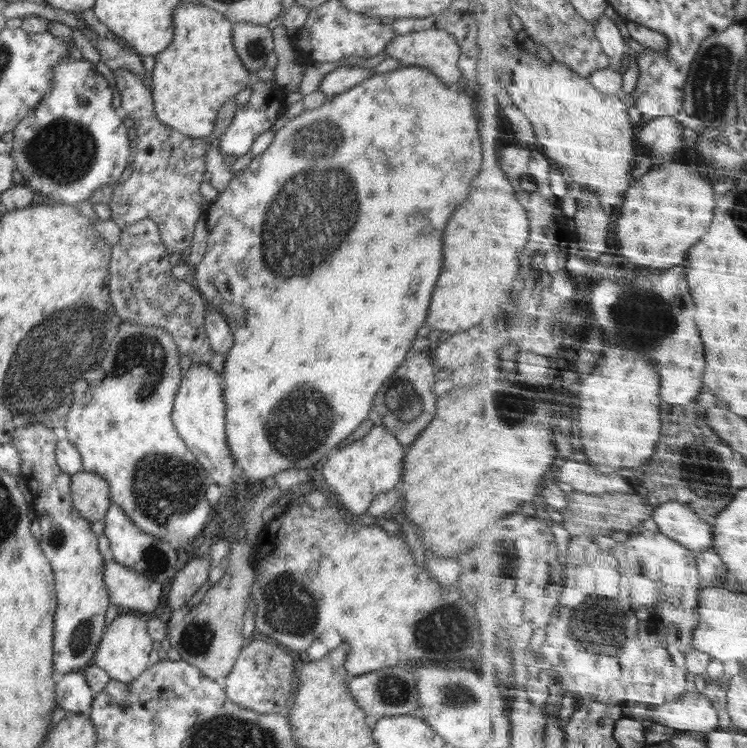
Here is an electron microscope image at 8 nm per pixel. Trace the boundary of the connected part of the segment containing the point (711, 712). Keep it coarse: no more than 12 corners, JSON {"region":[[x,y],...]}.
{"region":[[705,692],[660,706],[630,702],[628,718],[680,732],[712,732],[719,710]]}

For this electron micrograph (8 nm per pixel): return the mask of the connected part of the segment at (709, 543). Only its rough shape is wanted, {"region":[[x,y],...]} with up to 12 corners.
{"region":[[668,502],[654,512],[659,530],[690,550],[712,548],[713,521]]}

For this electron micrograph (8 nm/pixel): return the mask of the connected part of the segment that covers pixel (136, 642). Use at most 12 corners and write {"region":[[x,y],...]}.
{"region":[[118,615],[92,664],[132,682],[148,667],[147,618]]}

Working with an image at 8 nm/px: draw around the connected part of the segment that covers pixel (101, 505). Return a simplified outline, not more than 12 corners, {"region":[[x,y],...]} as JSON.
{"region":[[71,475],[76,511],[90,521],[105,519],[112,501],[100,475]]}

